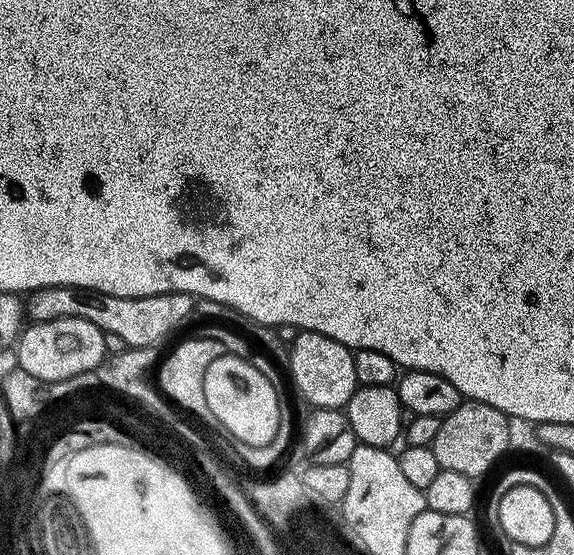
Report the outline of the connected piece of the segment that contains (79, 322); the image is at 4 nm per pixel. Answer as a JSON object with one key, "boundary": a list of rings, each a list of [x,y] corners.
{"boundary":[[[58,318],[32,322],[21,331],[15,345],[19,371],[33,375],[48,383],[83,378],[87,372],[95,373],[106,360],[102,331],[86,318]]]}

